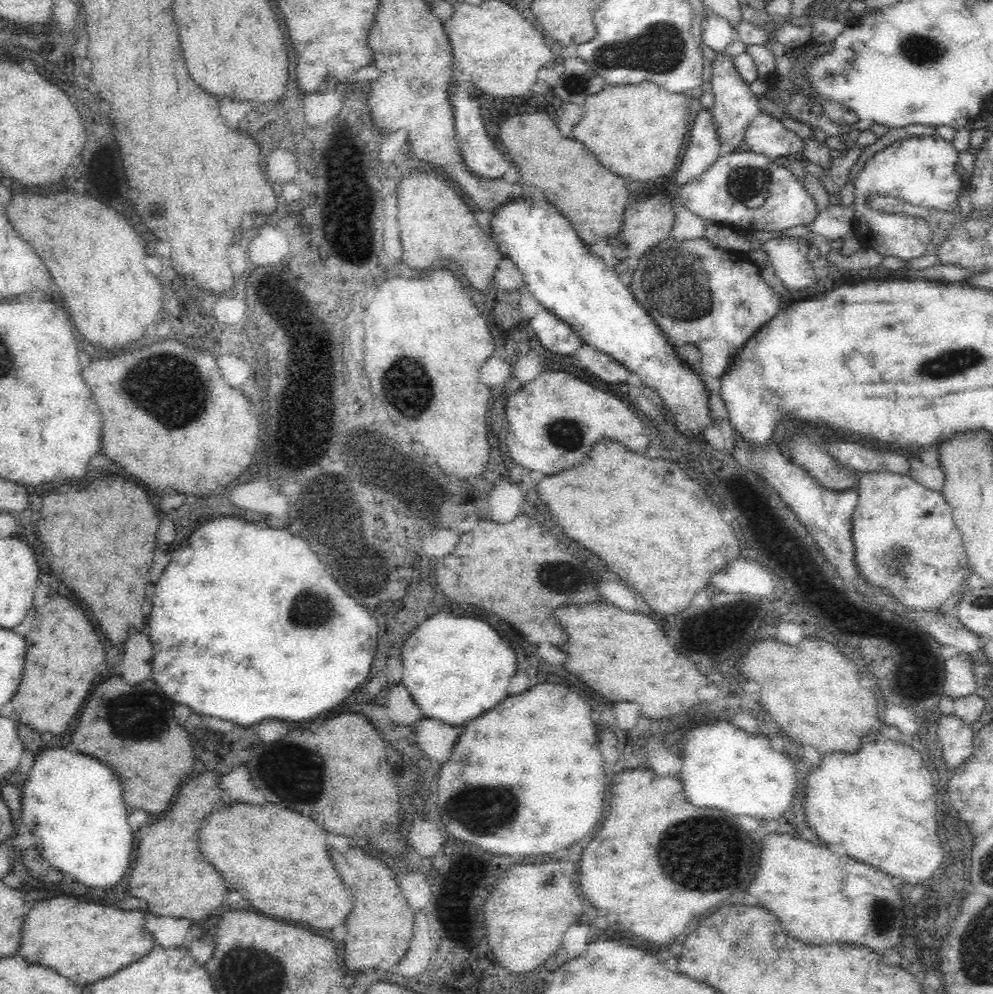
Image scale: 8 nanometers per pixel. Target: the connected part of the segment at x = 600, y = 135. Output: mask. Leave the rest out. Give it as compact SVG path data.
M641 80L636 84L606 85L601 92L587 96L580 121L574 128L573 138L584 143L610 172L618 176L630 176L638 182L648 182L676 169L686 138L686 126L690 120L689 105L689 94L667 92L653 80Z

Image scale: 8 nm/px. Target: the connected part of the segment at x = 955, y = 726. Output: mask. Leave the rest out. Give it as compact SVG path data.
M953 713L941 717L936 734L948 770L958 768L971 755L974 732L972 726L962 723Z

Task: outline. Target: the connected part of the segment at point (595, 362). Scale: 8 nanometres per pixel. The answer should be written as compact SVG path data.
M583 343L576 351L578 362L587 368L594 376L606 382L626 382L632 374L612 356L599 351L588 343Z

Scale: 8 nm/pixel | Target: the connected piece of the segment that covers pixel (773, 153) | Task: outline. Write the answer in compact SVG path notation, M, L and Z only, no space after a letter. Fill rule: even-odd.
M766 113L757 114L750 120L745 133L745 148L762 154L768 159L794 157L801 161L805 156L805 140L786 128L780 118Z

